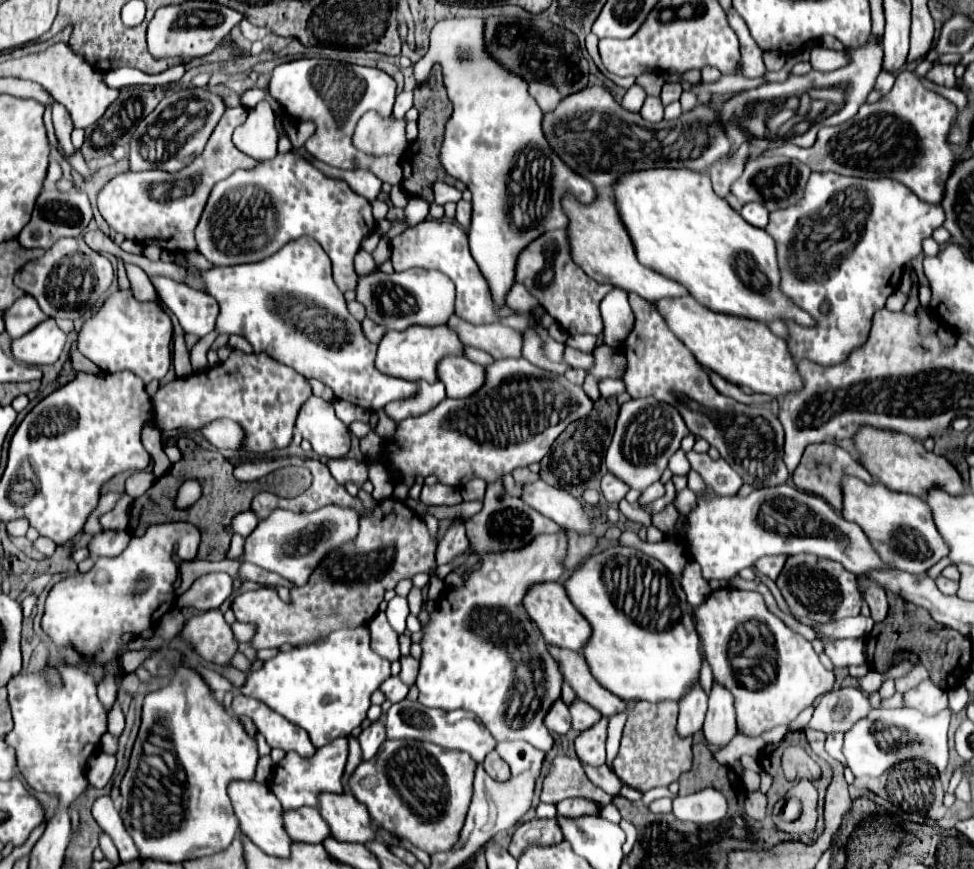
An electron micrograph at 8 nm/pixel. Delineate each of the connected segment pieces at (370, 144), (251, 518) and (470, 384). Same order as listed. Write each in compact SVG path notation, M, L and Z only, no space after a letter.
M373 110L363 114L353 132L353 144L371 156L401 156L409 142L405 138L405 120L379 116Z
M245 510L245 512L241 512L241 514L233 520L233 530L235 530L237 534L249 536L249 534L255 530L257 524L259 524L259 520L255 518L255 512L253 512L253 510Z
M447 356L439 362L439 380L447 388L449 398L471 396L483 386L483 366L471 362L465 356Z

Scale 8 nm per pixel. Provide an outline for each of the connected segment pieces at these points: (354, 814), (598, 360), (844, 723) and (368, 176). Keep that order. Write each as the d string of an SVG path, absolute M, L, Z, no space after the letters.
M319 794L319 812L327 822L331 836L341 842L369 842L375 840L375 830L367 808L351 794Z
M599 346L593 350L595 366L587 372L583 389L595 402L599 399L599 380L603 378L621 378L623 370L627 368L627 358L623 358L621 348Z
M839 688L823 694L819 704L815 706L813 718L807 728L831 733L831 730L849 730L859 718L867 716L871 710L871 702L867 694L859 688Z
M312 157L307 158L315 167L319 168L321 172L325 172L327 176L333 176L333 178L341 178L345 180L353 192L357 192L359 196L367 198L369 202L373 202L382 188L382 181L379 180L373 173L368 170L351 170L351 172L343 172L343 170L337 170L337 168L331 168Z

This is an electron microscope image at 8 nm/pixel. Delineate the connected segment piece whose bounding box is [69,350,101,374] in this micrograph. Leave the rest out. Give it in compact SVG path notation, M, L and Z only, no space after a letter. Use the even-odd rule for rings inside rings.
M69 350L69 360L71 360L71 366L73 366L73 370L77 370L77 372L101 374L101 372L97 370L99 366L95 366L91 360L87 360L85 356L81 356L77 350Z

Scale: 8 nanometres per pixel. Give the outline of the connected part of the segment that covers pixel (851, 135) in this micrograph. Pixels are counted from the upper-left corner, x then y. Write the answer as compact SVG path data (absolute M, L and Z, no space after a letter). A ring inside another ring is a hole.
M903 70L889 94L875 104L863 104L855 118L833 128L821 128L811 148L785 144L765 150L763 156L789 156L805 162L813 172L837 172L857 178L893 178L909 186L925 202L937 204L943 198L945 182L951 176L957 148L947 144L947 134L955 118L955 104L921 86L919 78Z

